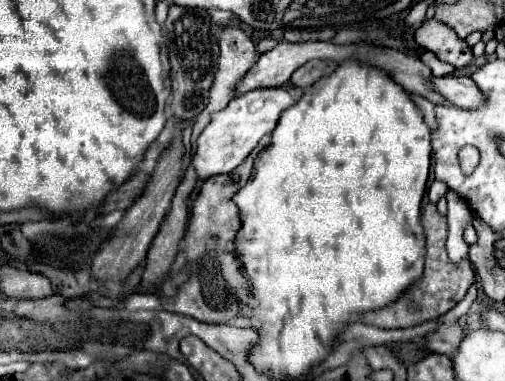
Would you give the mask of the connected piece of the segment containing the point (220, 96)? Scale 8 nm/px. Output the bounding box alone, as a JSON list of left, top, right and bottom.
[192,27,258,149]

